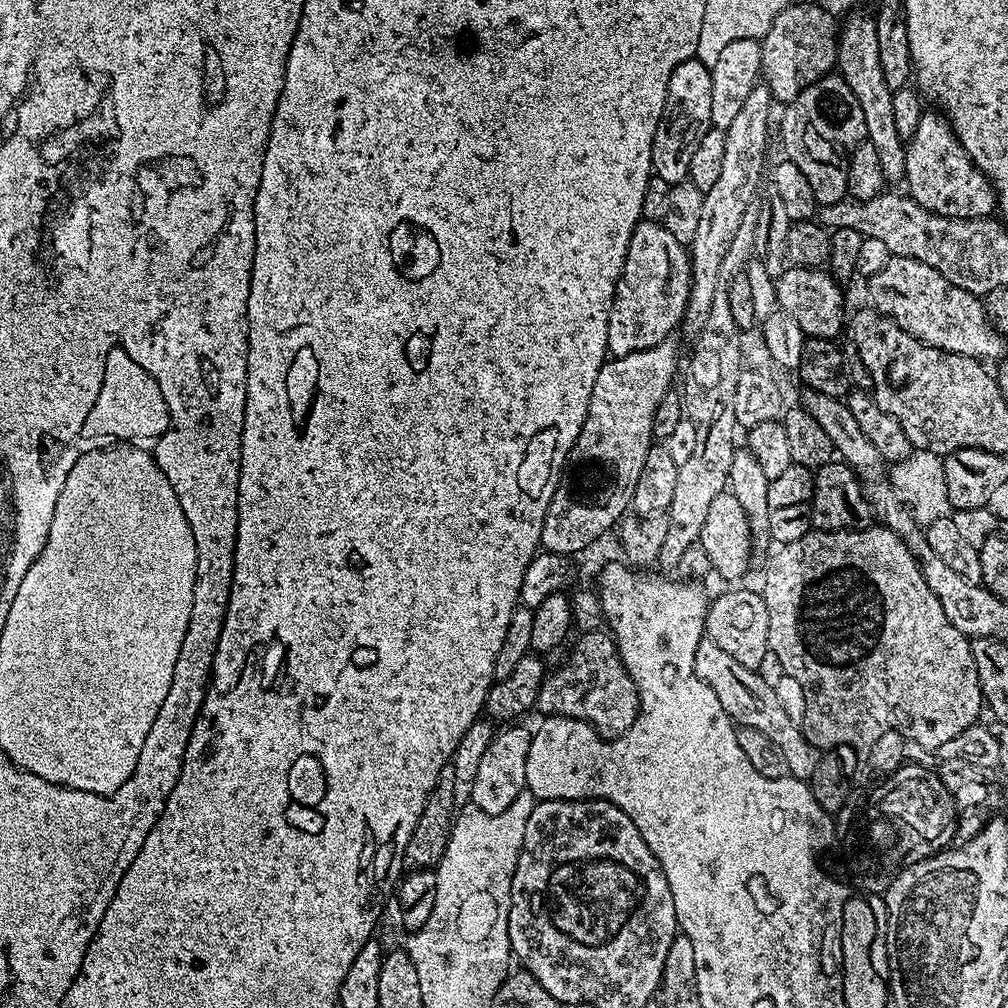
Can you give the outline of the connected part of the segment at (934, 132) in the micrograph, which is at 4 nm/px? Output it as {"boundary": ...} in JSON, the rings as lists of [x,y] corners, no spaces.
{"boundary":[[[925,110],[904,150],[903,183],[908,183],[907,195],[918,206],[939,216],[955,220],[982,220],[997,211],[996,192],[978,166],[974,166],[966,150],[958,142],[943,111]]]}

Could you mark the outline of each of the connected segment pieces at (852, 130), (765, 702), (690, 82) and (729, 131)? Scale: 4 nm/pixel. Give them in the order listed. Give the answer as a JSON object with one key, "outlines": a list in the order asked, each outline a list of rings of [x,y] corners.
{"outlines":[[[[839,74],[821,76],[808,84],[783,109],[784,117],[780,120],[780,140],[784,143],[783,155],[806,174],[806,182],[810,182],[810,190],[814,190],[817,205],[836,203],[848,196],[848,159],[852,157],[859,144],[865,143],[864,119],[862,106],[858,106],[858,98],[854,98],[854,90],[846,86]]],[[[703,639],[698,642],[698,650],[694,658],[694,670],[696,677],[718,697],[718,702],[722,702],[722,710],[732,719],[733,725],[745,728],[759,728],[767,725],[767,712],[779,709],[778,694],[775,688],[771,688],[759,677],[757,669],[742,666],[742,662],[737,662],[726,650],[722,650],[710,639]]],[[[695,58],[682,62],[674,70],[674,74],[670,74],[670,86],[666,90],[666,106],[662,110],[662,118],[658,122],[658,130],[654,130],[654,142],[652,143],[653,173],[658,178],[662,178],[662,182],[666,182],[670,186],[688,179],[690,158],[698,146],[701,135],[707,132],[710,127],[708,119],[709,79],[709,69],[701,67],[699,60]]],[[[757,82],[750,95],[746,97],[745,104],[741,107],[740,113],[730,122],[730,126],[724,129],[726,138],[726,150],[722,157],[722,171],[719,177],[714,181],[714,186],[704,193],[702,202],[702,215],[698,217],[698,230],[694,230],[694,238],[690,245],[690,263],[692,266],[692,289],[688,295],[688,305],[684,308],[684,318],[682,321],[682,332],[684,330],[688,338],[695,338],[700,333],[702,326],[706,322],[706,314],[710,314],[710,302],[714,300],[714,290],[718,284],[718,270],[720,270],[722,258],[726,255],[726,250],[730,248],[730,242],[733,241],[734,233],[741,225],[742,214],[746,213],[746,208],[753,204],[756,192],[756,186],[760,182],[760,174],[765,173],[764,154],[768,150],[768,119],[772,116],[772,107],[774,101],[772,91],[767,84]]]]}

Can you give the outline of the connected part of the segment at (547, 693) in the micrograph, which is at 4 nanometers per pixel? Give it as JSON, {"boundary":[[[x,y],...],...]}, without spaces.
{"boundary":[[[607,631],[586,632],[579,637],[581,639],[572,648],[568,656],[568,664],[556,668],[545,675],[540,683],[535,711],[541,712],[541,717],[565,716],[571,720],[581,720],[588,724],[599,736],[609,742],[619,741],[621,736],[634,726],[636,715],[640,712],[640,688],[634,679],[625,657],[616,648],[616,642]]]}

